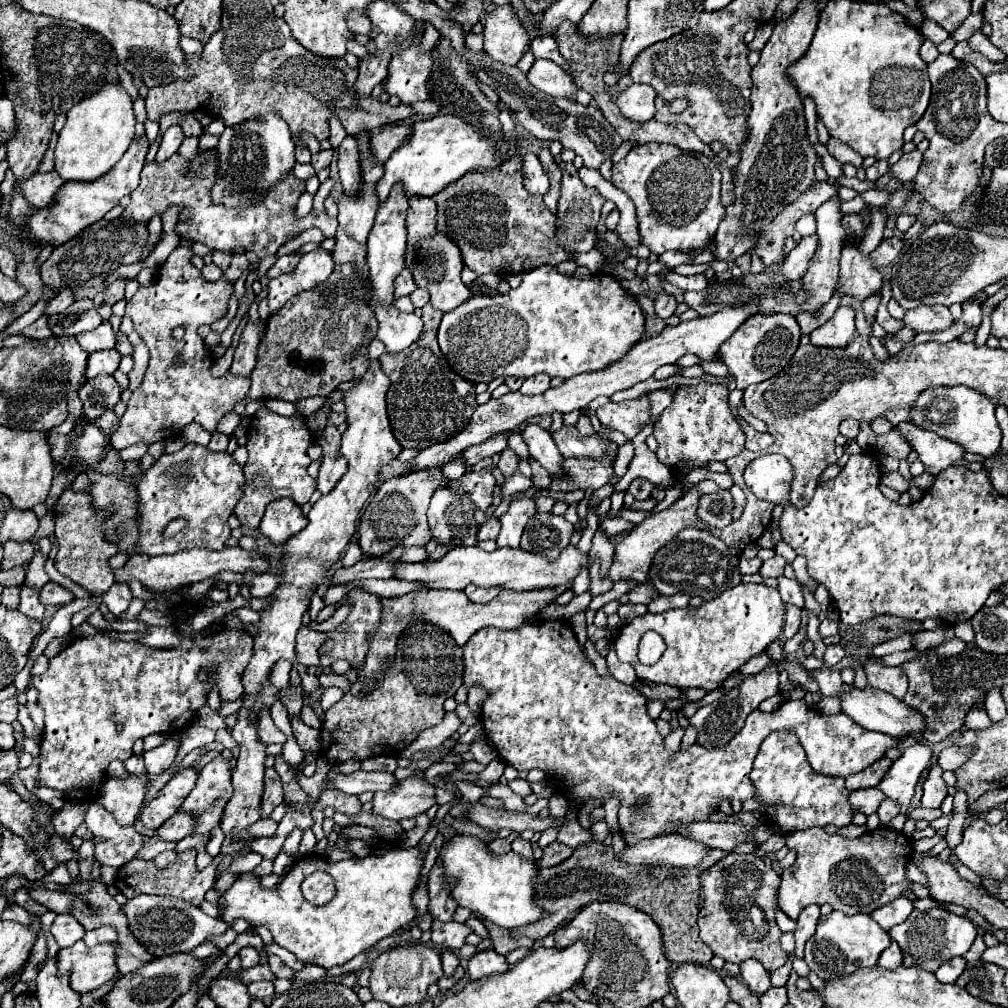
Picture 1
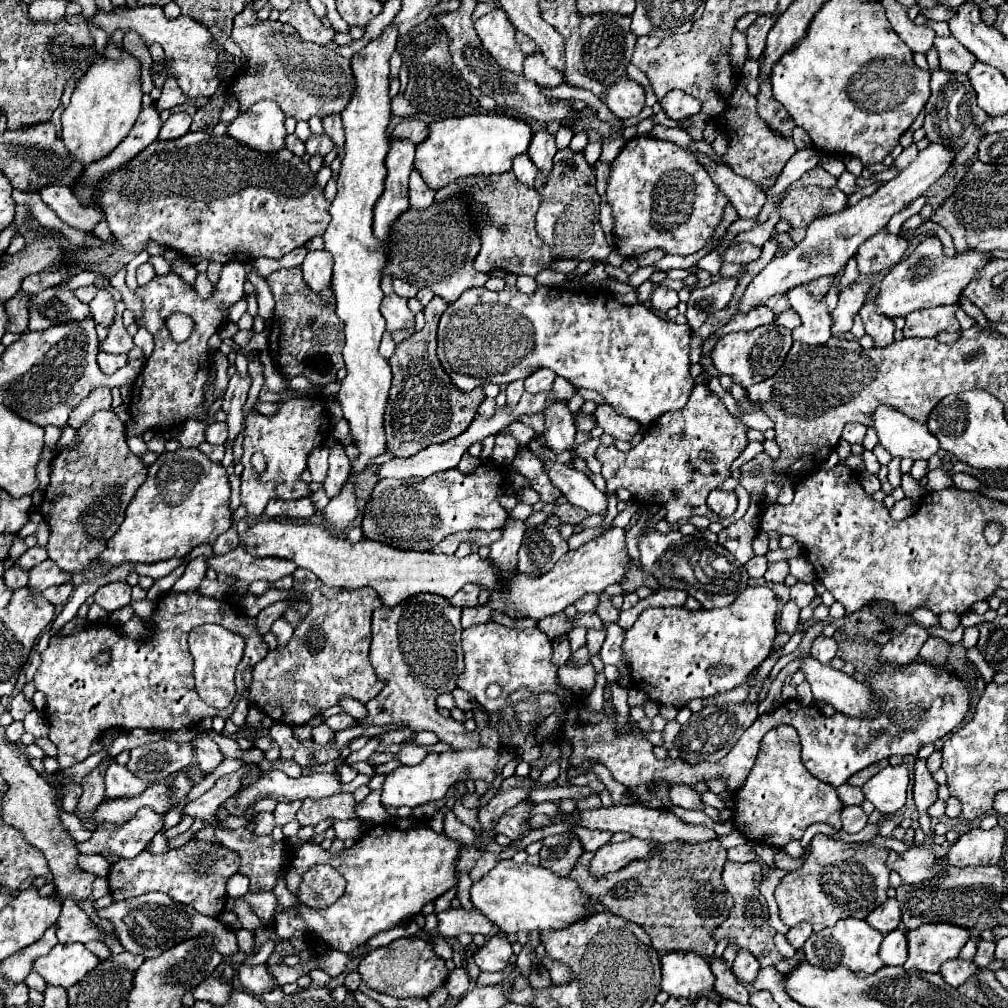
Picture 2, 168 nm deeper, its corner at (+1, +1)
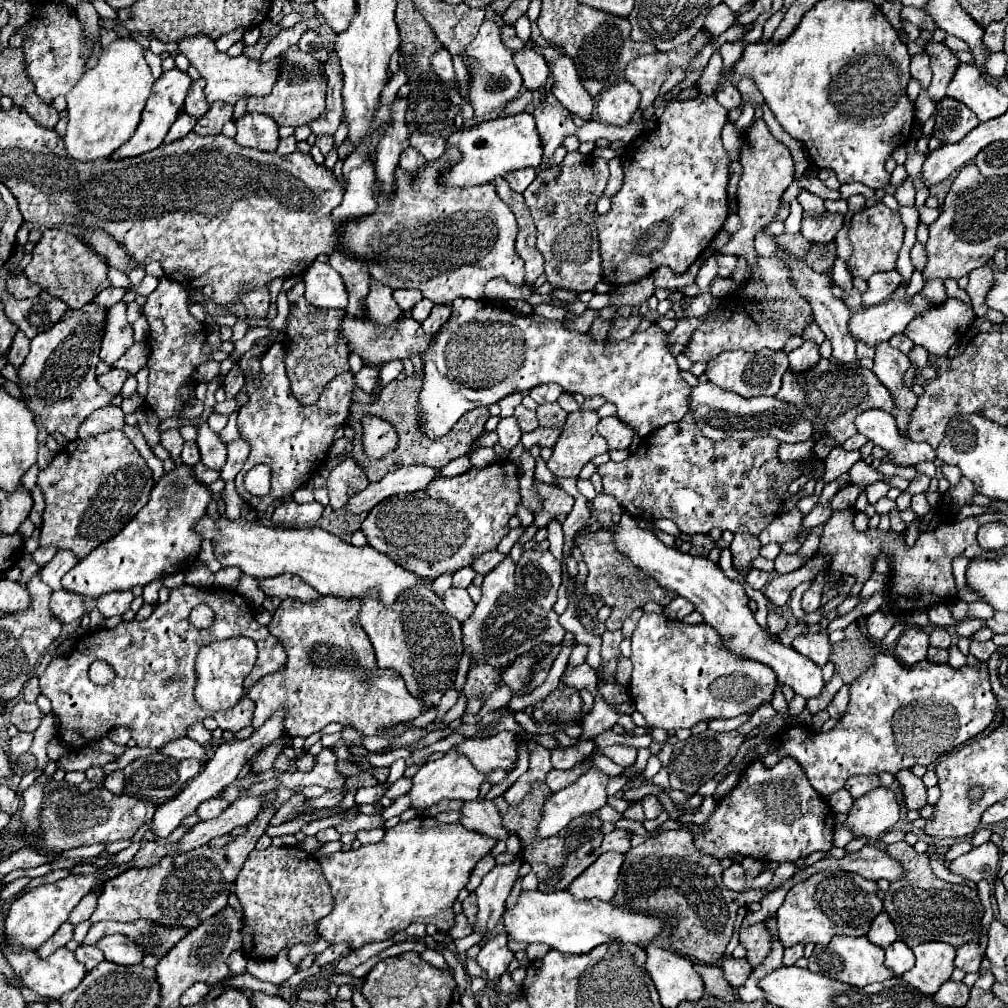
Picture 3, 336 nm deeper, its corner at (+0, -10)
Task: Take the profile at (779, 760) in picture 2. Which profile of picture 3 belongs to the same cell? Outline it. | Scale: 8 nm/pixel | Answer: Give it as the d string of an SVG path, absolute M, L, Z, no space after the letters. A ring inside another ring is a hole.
M784 757L774 767L766 767L762 761L752 761L742 773L736 783L736 787L724 795L716 809L708 815L706 823L702 825L702 833L694 837L696 849L702 853L708 853L712 857L728 857L734 859L734 855L752 857L762 863L784 863L784 861L798 861L814 851L830 851L832 849L832 835L834 835L834 811L830 805L826 805L818 793L812 789L806 773L798 765L796 759Z

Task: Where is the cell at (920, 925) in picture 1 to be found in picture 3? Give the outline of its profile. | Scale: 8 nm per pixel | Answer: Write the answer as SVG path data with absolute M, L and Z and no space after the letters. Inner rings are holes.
M930 941L914 949L916 965L902 975L906 983L916 987L920 993L934 995L954 971L956 949L942 941Z

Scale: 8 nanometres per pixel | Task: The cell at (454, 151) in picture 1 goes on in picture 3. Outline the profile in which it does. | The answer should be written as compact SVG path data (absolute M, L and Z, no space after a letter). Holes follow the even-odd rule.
M530 113L492 119L476 127L458 129L448 137L448 147L460 149L462 161L440 177L444 185L482 185L482 183L490 183L494 177L500 177L508 171L542 165L542 145L540 145L536 121Z

